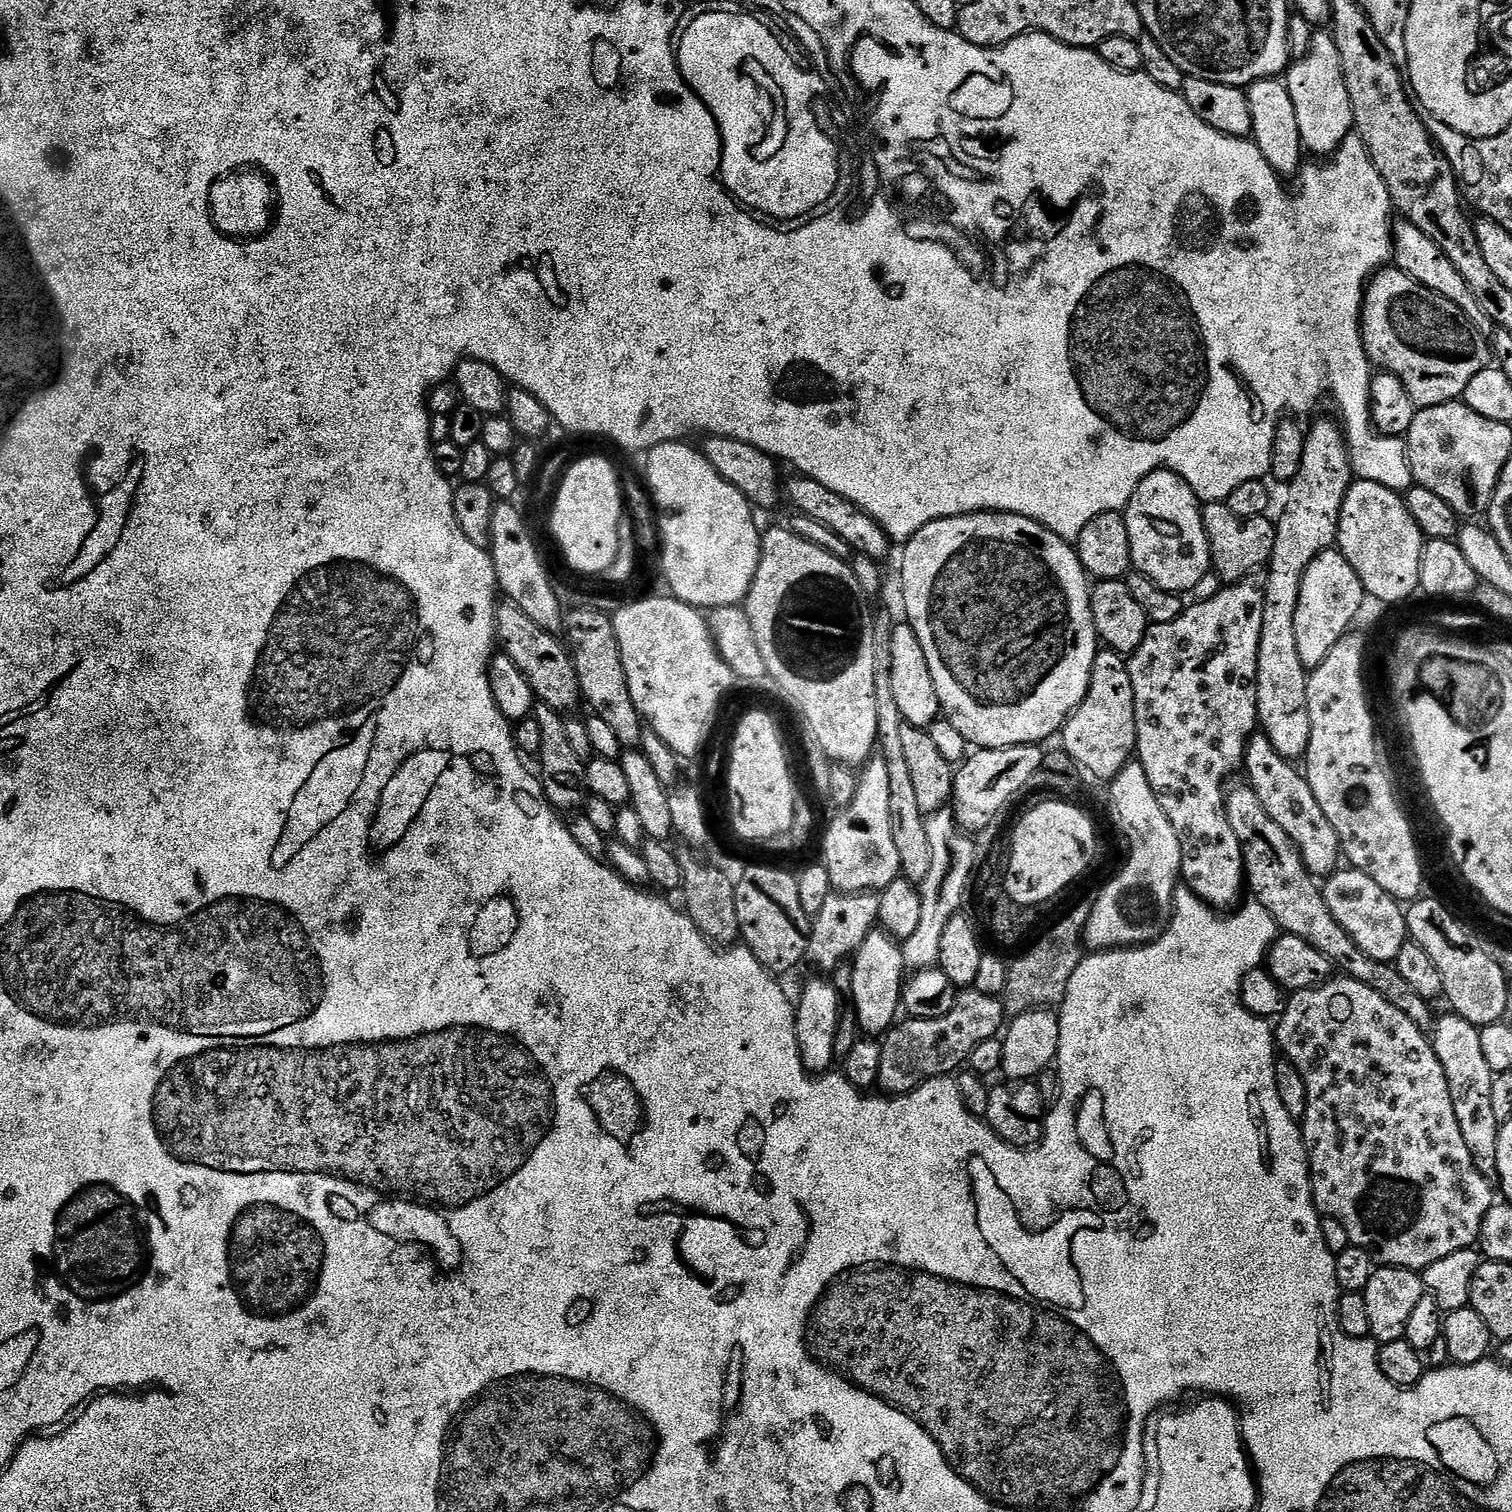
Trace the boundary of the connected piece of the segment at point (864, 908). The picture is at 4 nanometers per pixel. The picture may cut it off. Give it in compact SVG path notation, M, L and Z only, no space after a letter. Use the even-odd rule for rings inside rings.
M837 892L826 898L822 910L811 917L807 959L820 968L836 968L844 959L858 951L866 936L877 927L880 918L880 898L875 892Z

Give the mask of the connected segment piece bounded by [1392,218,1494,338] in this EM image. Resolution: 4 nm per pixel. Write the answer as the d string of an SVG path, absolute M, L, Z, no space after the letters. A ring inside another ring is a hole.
M1403 218L1397 219L1393 223L1392 255L1395 267L1402 269L1407 276L1414 278L1422 286L1426 286L1437 292L1439 296L1444 296L1450 302L1454 302L1460 307L1462 314L1475 331L1481 332L1485 338L1491 337L1494 331L1493 322L1482 310L1482 306L1478 306L1478 302L1474 302L1466 282L1462 282L1462 274L1458 274L1458 270L1454 270L1454 262L1450 262L1450 258L1446 258L1446 254L1442 254L1442 250L1438 250L1438 246L1434 246L1434 242L1430 242L1430 238L1426 238L1426 234L1422 234L1422 230L1418 230L1418 226L1414 226L1409 220Z

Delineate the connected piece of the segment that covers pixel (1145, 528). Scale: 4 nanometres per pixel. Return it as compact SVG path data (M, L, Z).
M1152 472L1134 490L1123 513L1130 534L1132 568L1150 578L1162 590L1185 594L1196 588L1213 571L1212 555L1202 522L1202 501L1178 474Z

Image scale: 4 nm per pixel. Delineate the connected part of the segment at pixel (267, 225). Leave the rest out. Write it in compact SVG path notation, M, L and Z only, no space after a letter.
M246 164L238 166L238 170L218 174L216 180L208 183L207 189L208 223L225 242L234 245L239 242L261 243L279 228L282 217L281 188L272 172L266 171L263 165Z

